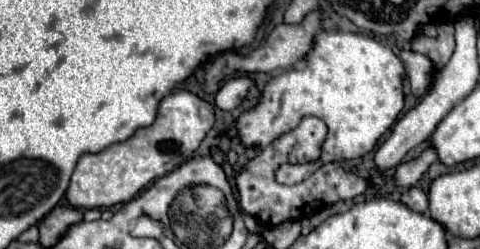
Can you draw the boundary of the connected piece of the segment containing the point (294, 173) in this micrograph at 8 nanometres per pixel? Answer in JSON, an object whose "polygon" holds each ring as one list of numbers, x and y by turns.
{"polygon":[[321,30,313,38,305,68,291,68,291,72,285,70,279,76,273,76,265,84,257,106,237,118,239,140,247,148,261,150,277,136,293,130,301,118,321,118,327,124,329,134,320,158,305,164,281,164,275,170,277,182,297,184,325,163,351,160,371,152,403,110,403,78,405,70,391,48,363,34]]}

